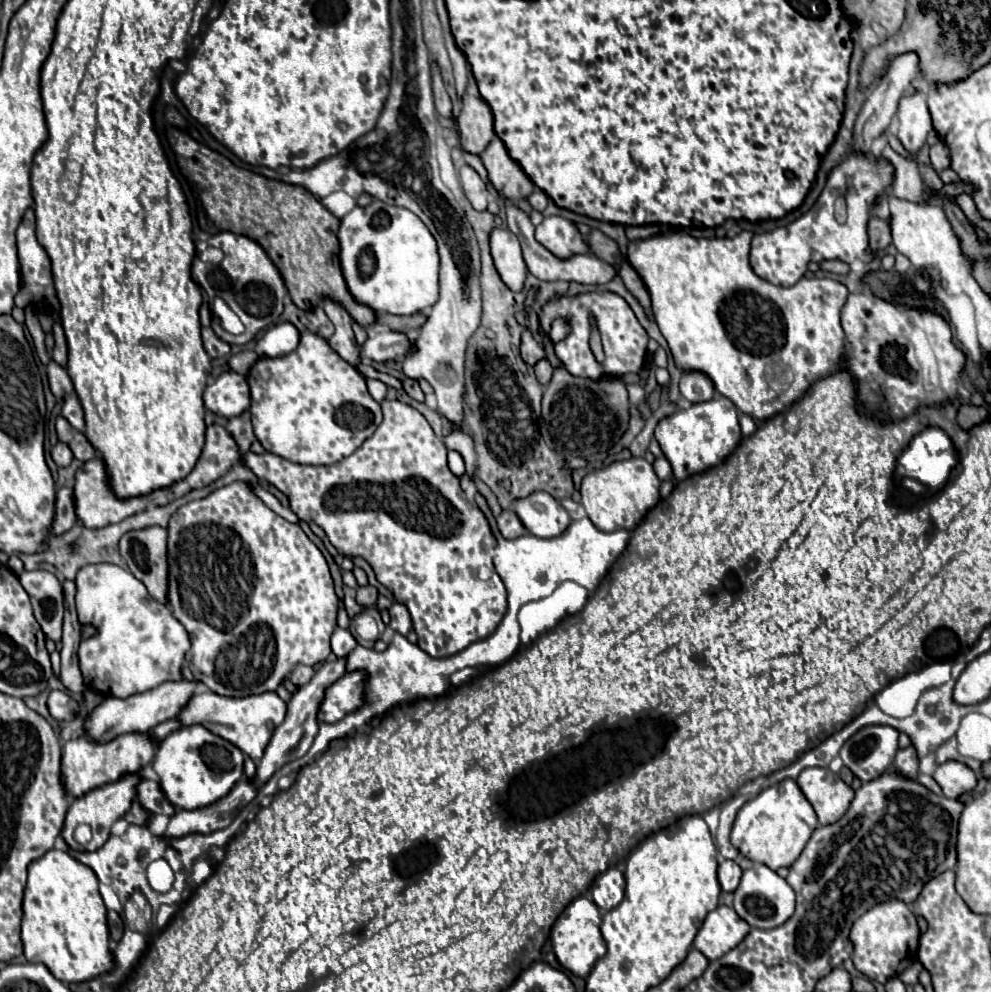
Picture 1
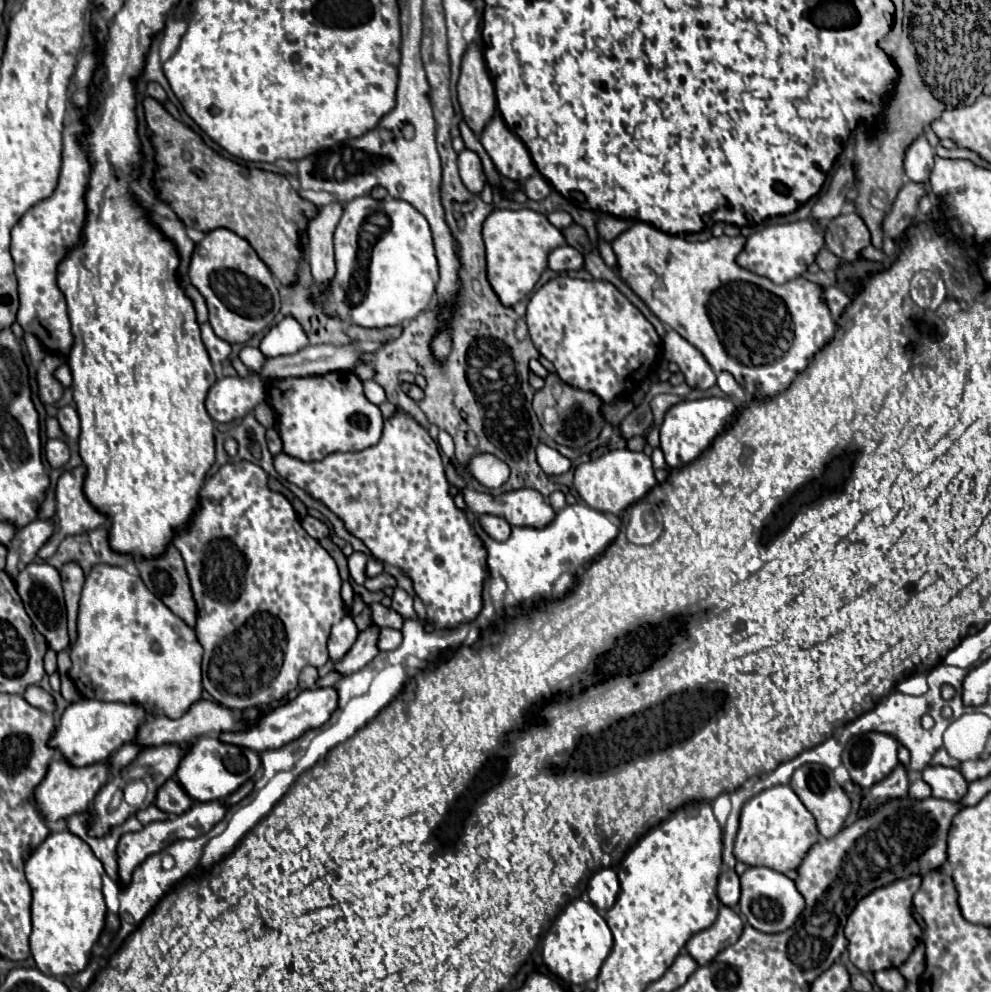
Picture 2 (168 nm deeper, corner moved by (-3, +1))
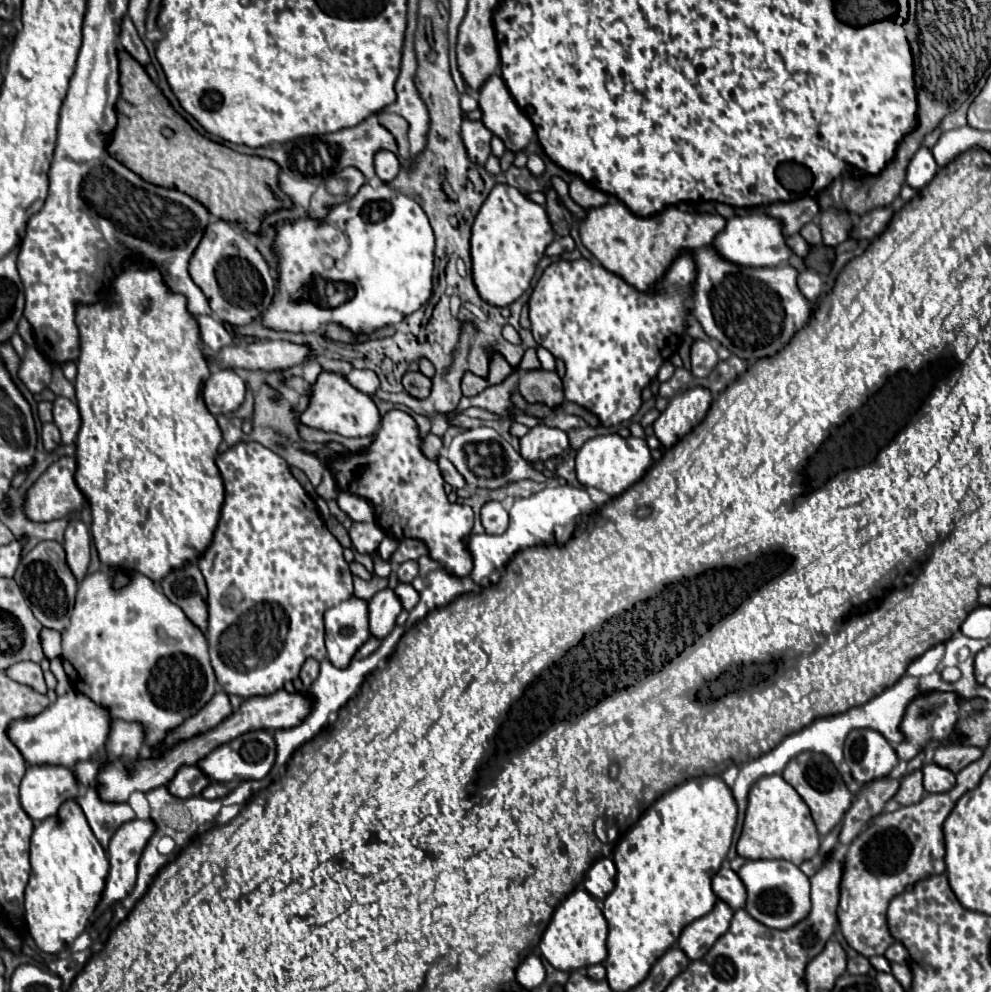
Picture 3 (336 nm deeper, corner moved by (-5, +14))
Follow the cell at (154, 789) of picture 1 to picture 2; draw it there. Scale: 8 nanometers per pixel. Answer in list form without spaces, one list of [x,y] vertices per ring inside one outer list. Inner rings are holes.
[[[168,779],[168,783],[164,783],[158,791],[156,791],[156,801],[154,805],[162,811],[166,811],[168,815],[182,815],[184,811],[190,809],[192,799],[188,799],[186,791],[176,783],[176,779]]]

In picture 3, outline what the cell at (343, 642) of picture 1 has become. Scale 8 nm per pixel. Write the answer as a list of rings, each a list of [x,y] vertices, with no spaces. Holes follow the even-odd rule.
[[[352,596],[324,612],[328,660],[346,668],[358,648],[372,636],[368,626],[368,602]]]

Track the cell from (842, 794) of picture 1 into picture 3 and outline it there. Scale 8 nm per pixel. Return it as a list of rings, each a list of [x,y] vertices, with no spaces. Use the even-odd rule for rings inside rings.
[[[810,752],[798,754],[788,762],[788,766],[782,772],[782,778],[800,794],[800,798],[808,804],[810,812],[814,812],[814,822],[816,822],[818,834],[822,836],[832,832],[842,822],[842,816],[852,804],[852,794],[846,788],[840,772],[824,754],[810,754]]]

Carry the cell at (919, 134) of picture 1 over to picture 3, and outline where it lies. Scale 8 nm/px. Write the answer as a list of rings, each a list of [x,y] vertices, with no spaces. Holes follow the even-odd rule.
[[[922,146],[922,150],[918,150],[918,154],[914,154],[914,158],[910,160],[910,166],[908,166],[908,176],[906,176],[906,184],[914,190],[920,190],[922,186],[926,186],[934,174],[936,174],[936,162],[934,162],[934,156],[932,152]]]

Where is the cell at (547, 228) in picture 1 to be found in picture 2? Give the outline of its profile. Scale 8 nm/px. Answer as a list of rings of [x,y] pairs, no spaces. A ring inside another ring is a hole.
[[[496,209],[484,221],[484,243],[486,243],[486,267],[488,267],[488,281],[492,289],[500,297],[504,305],[514,305],[524,299],[540,279],[542,271],[546,269],[546,257],[552,249],[566,243],[560,229],[556,229],[546,215],[518,209],[518,211],[504,211]]]

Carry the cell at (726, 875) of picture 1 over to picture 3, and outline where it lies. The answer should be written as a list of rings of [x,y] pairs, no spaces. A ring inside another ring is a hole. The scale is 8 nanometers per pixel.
[[[728,866],[720,868],[714,874],[712,890],[718,896],[718,900],[726,902],[732,910],[740,910],[746,904],[746,888],[744,888],[742,880],[738,878],[738,874]]]

